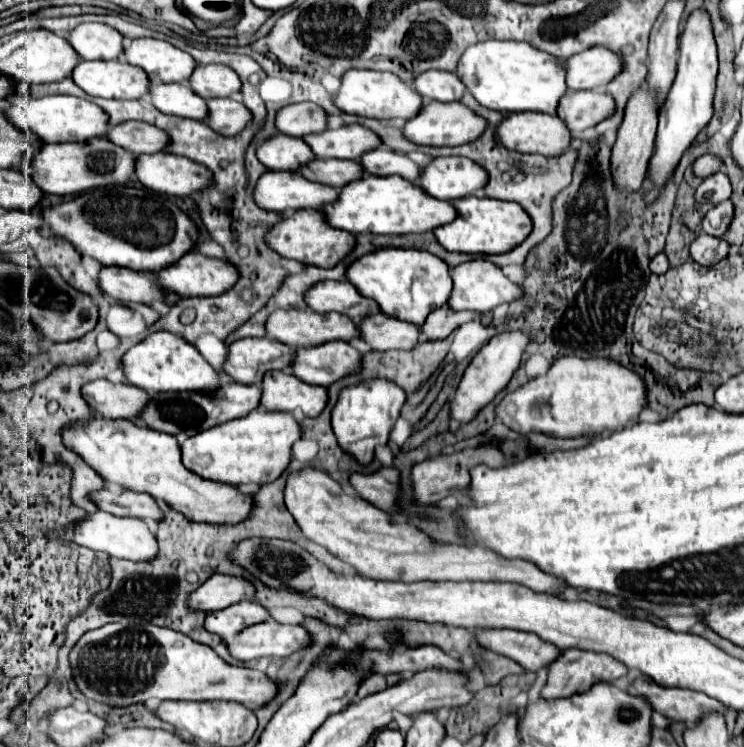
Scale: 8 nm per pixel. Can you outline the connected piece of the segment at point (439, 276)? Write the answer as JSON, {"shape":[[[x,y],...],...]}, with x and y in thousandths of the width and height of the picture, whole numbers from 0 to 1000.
{"shape":[[[516,331],[492,339],[468,355],[465,373],[487,398],[505,403],[513,419],[556,435],[565,435],[565,430],[570,430],[581,414],[594,411],[597,403],[602,403],[602,392],[608,387],[605,357],[581,339],[562,333]]]}

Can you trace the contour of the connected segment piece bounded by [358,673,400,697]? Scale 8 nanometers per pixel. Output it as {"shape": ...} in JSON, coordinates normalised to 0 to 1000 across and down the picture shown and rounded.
{"shape":[[[505,901],[495,904],[495,906],[489,906],[489,914],[481,922],[481,933],[503,930],[505,925],[522,922],[522,920],[532,917],[535,912],[538,912],[538,904],[505,904]]]}

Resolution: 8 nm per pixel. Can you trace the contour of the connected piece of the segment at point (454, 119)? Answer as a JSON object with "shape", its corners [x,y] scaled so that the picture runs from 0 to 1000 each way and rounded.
{"shape":[[[575,135],[567,141],[559,157],[548,159],[546,167],[540,170],[540,178],[548,189],[559,194],[581,194],[581,197],[597,197],[597,194],[621,194],[629,189],[637,189],[653,170],[653,162],[634,151],[626,141],[621,138],[589,138],[589,135]]]}

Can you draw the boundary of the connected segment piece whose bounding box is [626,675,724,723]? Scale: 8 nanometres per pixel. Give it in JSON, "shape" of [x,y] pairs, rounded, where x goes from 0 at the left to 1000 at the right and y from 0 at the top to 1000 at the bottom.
{"shape":[[[858,904],[841,922],[841,928],[852,933],[863,933],[871,944],[876,944],[879,952],[890,954],[892,960],[903,965],[925,965],[935,968],[946,954],[952,952],[968,952],[973,954],[970,941],[962,936],[925,925],[925,922],[909,922],[909,920],[887,920],[876,914],[871,904]]]}

